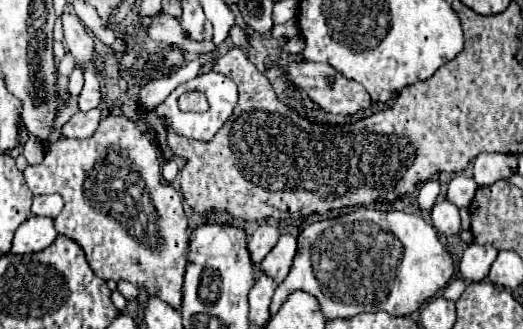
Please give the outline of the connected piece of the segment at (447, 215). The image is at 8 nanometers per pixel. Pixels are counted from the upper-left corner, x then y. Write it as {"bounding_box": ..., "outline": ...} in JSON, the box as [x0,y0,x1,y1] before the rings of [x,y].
{"bounding_box":[432,202,460,236],"outline":[[[438,202],[432,208],[432,224],[440,234],[454,236],[460,232],[460,214],[452,202]]]}

